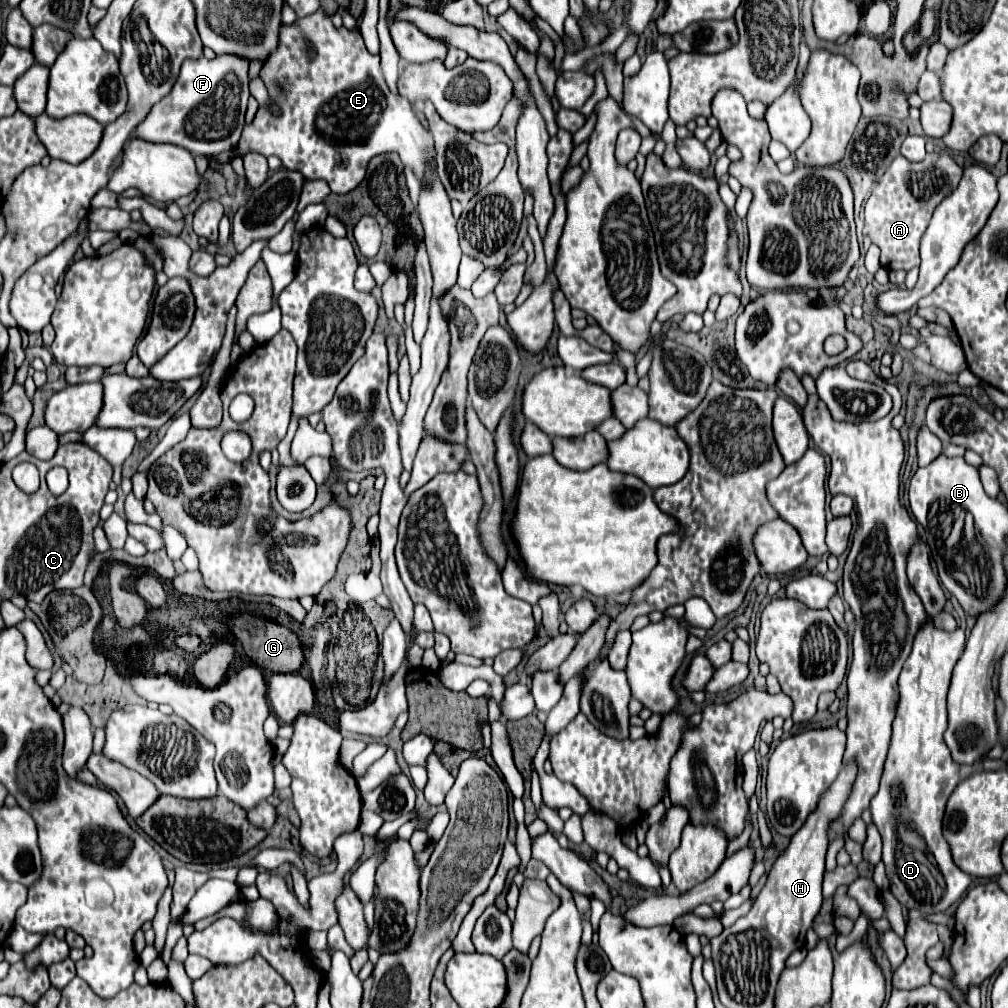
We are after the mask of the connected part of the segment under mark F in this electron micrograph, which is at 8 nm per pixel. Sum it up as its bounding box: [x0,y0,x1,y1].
[130,56,250,156]

